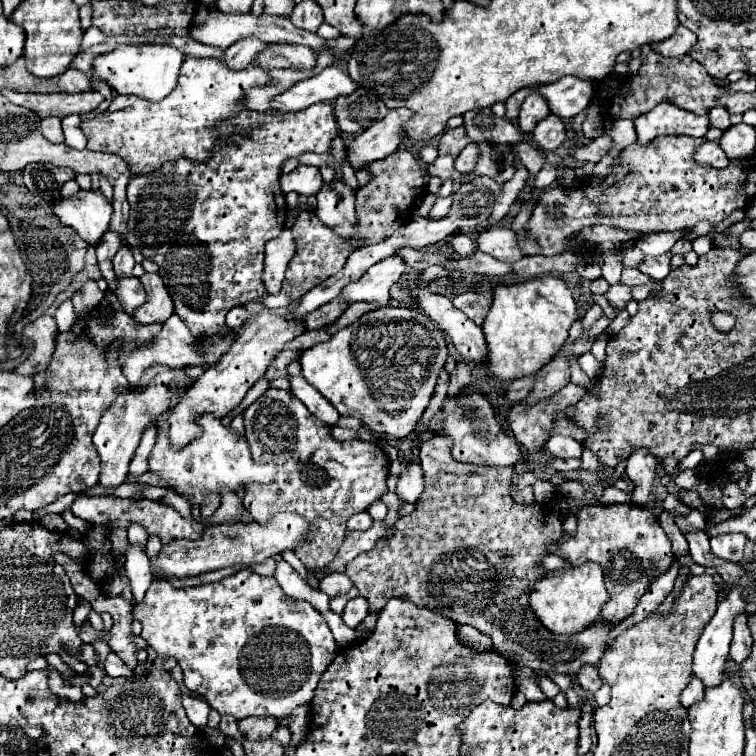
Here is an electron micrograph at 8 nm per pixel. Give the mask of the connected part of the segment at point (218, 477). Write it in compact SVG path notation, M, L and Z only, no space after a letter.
M173 385L169 389L171 395L171 403L167 407L167 411L161 413L161 417L157 419L157 443L149 455L149 473L157 475L159 481L169 489L175 491L177 495L185 497L187 501L203 507L203 503L209 499L211 493L221 497L221 489L229 489L231 493L239 493L241 489L245 489L249 483L259 483L259 485L269 485L275 481L277 475L277 463L267 461L267 463L259 463L251 457L249 451L249 443L245 437L241 437L231 425L223 425L221 417L215 417L211 413L201 415L195 419L195 423L203 429L201 437L193 439L191 443L187 443L181 449L175 449L169 441L169 413L173 411L173 407L177 407L177 403L181 401L181 397L189 391L189 385Z

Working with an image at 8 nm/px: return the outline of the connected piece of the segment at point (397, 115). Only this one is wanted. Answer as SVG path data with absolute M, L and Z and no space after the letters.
M391 109L385 119L377 121L373 127L357 135L347 149L351 167L361 169L371 161L391 155L403 139L403 125L409 121L409 117L413 117L411 109Z

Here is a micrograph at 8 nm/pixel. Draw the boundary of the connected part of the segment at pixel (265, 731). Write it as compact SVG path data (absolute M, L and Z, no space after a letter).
M247 717L239 721L239 731L249 741L261 741L269 739L271 733L279 727L279 721L275 717Z

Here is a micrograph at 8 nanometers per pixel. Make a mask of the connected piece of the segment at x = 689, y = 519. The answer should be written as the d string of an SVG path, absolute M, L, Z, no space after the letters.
M691 509L689 515L677 517L677 525L679 525L679 529L685 529L685 525L699 525L699 529L705 529L707 521L705 521L705 515L699 509Z

